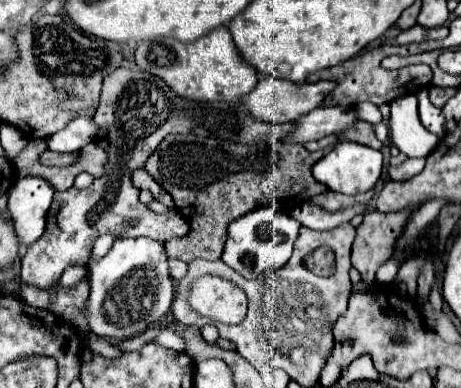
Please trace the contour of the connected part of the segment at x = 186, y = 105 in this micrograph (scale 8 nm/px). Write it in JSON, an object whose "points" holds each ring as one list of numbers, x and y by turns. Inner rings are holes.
{"points":[[117,69,103,79,101,103,95,113,99,123,97,143,109,151,105,175,95,179,87,189,57,191,49,209,49,227,45,235,35,241,21,259,21,281,39,289,51,289,61,273,69,265,87,265,93,243,97,237,111,233,119,237,151,237,167,241,171,237,183,237,189,231,187,221,177,211,165,214,153,213,147,205,139,203,139,189,131,183,131,169,145,165,147,157,169,133,191,133,197,127,197,135,213,135,215,139,229,139,241,145,253,145,263,139,281,141,295,125,275,125,253,119,241,101,235,103,195,103,177,97,165,81,149,75,147,71],[125,219,139,219,139,225,125,227]]}

